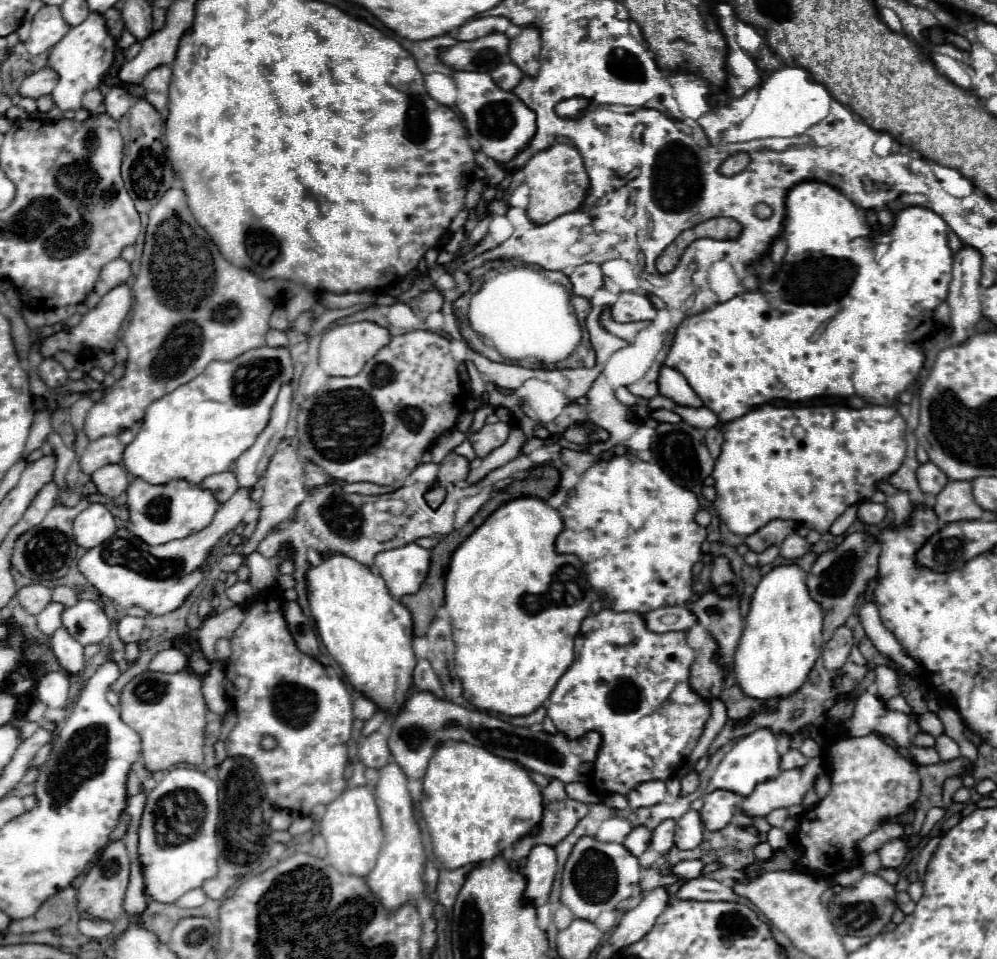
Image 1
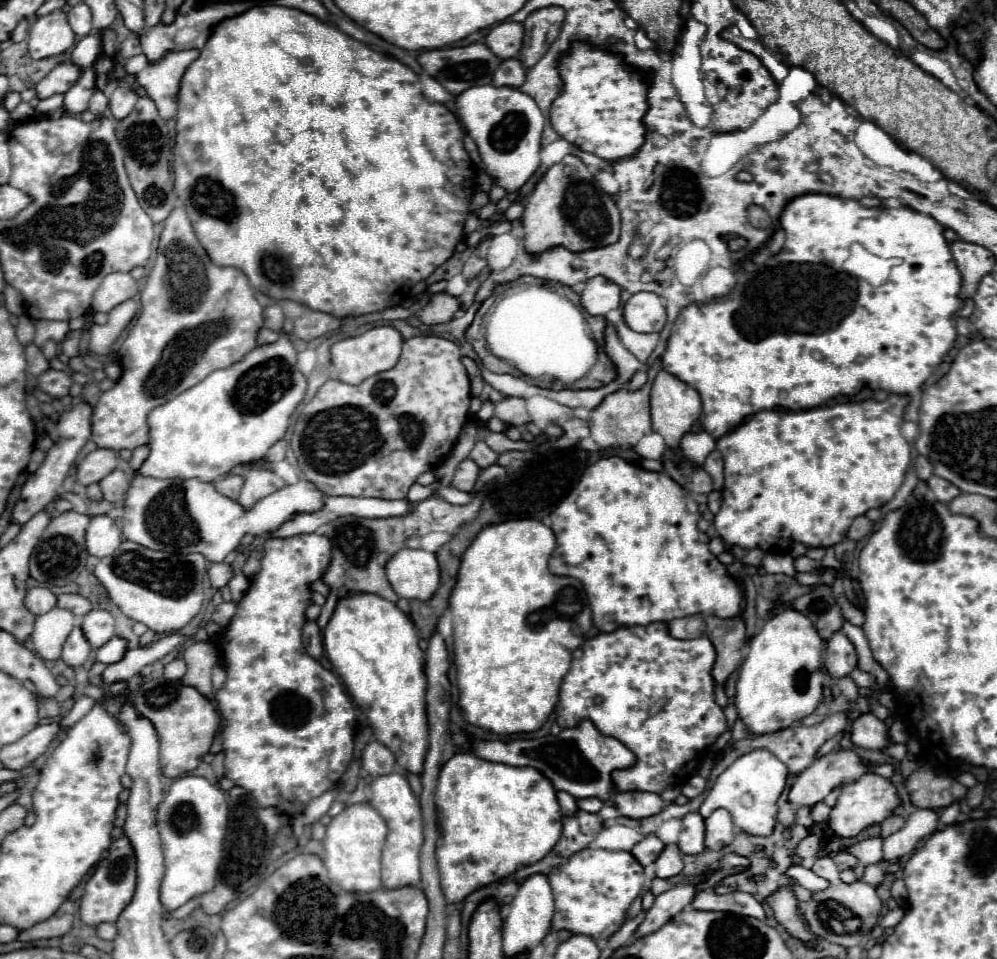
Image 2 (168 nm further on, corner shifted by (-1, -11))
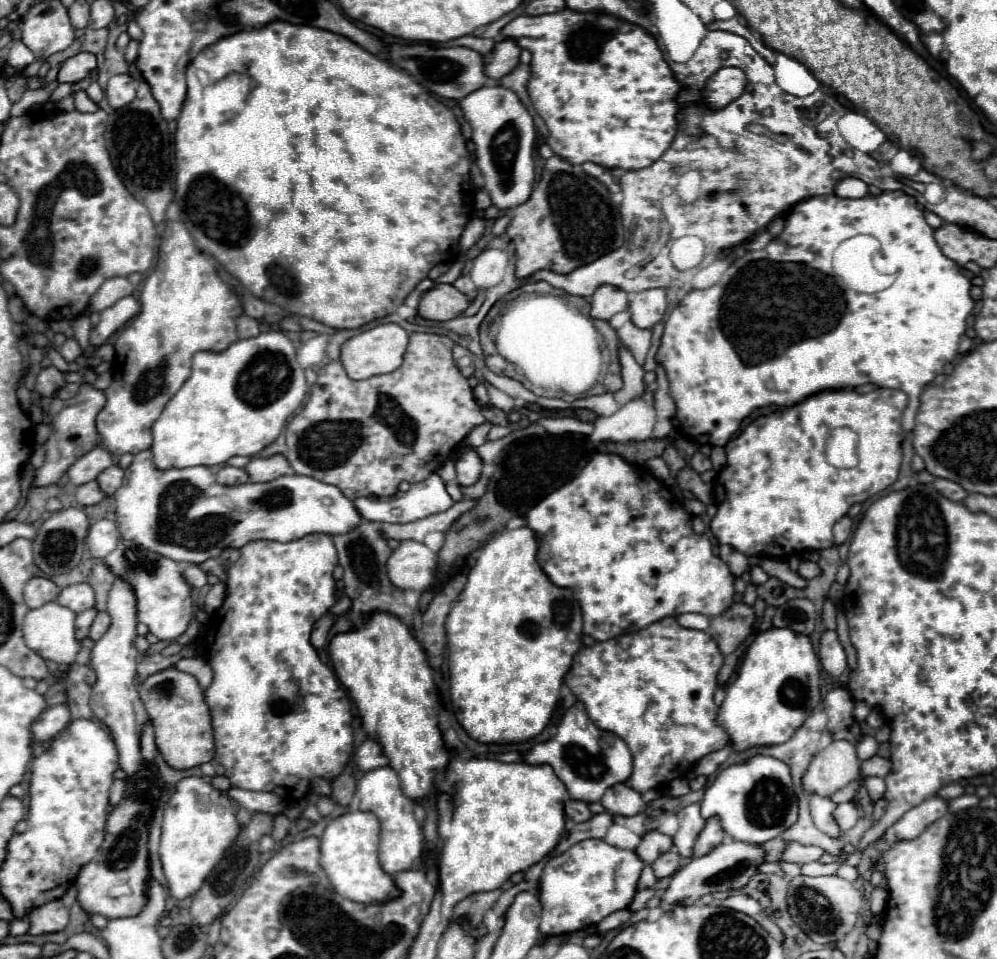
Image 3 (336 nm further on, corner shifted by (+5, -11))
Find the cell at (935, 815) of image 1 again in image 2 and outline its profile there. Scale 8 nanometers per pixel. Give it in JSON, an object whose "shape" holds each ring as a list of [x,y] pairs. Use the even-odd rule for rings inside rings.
{"shape":[[[953,803],[953,805],[949,805],[949,807],[945,807],[945,809],[941,811],[939,821],[941,821],[943,825],[953,825],[953,823],[957,821],[957,817],[959,817],[959,803]]]}

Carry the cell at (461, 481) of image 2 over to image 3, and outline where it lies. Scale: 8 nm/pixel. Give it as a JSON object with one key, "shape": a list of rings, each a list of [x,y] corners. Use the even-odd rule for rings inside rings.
{"shape":[[[467,449],[459,459],[457,459],[457,483],[459,485],[473,485],[479,481],[481,471],[483,471],[483,461],[477,455],[477,451]]]}

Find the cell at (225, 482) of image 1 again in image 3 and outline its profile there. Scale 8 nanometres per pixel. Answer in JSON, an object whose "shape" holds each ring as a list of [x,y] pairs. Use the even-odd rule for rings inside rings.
{"shape":[[[221,467],[217,473],[217,481],[221,481],[223,485],[237,485],[237,483],[245,483],[249,481],[249,475],[245,469],[237,469],[237,467]]]}

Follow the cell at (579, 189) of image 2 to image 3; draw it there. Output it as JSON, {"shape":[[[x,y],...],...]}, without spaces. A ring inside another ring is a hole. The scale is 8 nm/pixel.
{"shape":[[[557,155],[547,159],[531,199],[511,211],[511,223],[505,235],[515,247],[517,279],[527,279],[539,269],[567,275],[619,249],[625,241],[621,215],[619,209],[613,207],[607,187],[587,175],[579,165],[573,167]]]}

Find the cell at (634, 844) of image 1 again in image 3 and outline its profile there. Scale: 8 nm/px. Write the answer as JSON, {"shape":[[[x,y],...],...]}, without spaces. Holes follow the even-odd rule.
{"shape":[[[649,831],[647,835],[643,835],[639,847],[635,849],[635,853],[645,861],[645,863],[653,863],[659,855],[667,853],[669,849],[673,849],[673,839],[669,835],[663,835],[661,831]]]}

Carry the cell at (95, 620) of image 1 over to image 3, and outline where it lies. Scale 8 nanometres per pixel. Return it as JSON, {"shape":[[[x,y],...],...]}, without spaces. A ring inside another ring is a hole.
{"shape":[[[101,611],[99,615],[97,615],[97,619],[93,621],[93,625],[91,625],[91,631],[89,631],[89,637],[93,639],[93,641],[97,641],[107,629],[109,629],[109,625],[111,625],[111,621],[109,621],[109,615],[105,613],[105,611]]]}

